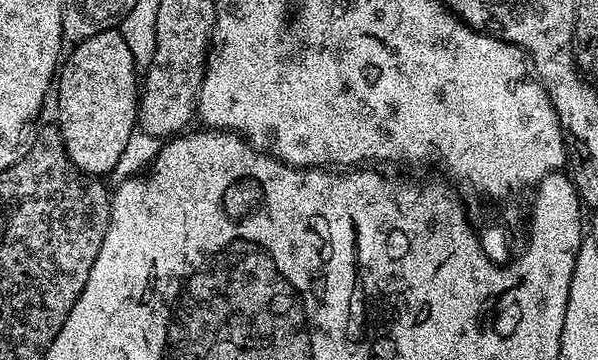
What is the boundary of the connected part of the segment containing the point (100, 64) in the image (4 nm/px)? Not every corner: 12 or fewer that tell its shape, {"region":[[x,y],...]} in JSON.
{"region":[[118,29],[62,59],[57,125],[81,173],[110,175],[141,82]]}

